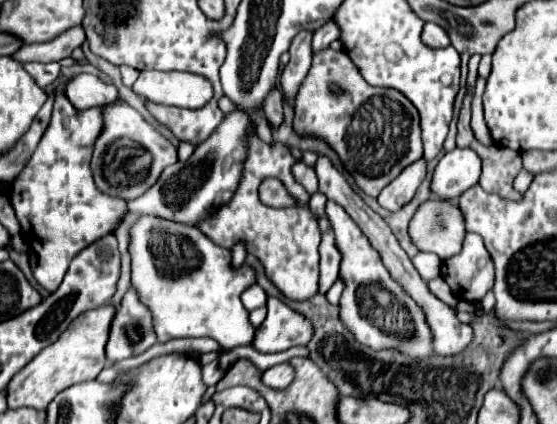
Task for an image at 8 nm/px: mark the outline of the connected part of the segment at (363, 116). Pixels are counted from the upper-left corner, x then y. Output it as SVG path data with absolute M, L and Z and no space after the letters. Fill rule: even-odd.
M325 48L313 54L313 66L293 106L293 130L329 144L367 196L377 198L403 168L423 158L419 116L413 104L393 88L369 86L343 50ZM329 84L339 84L343 94L335 96Z

